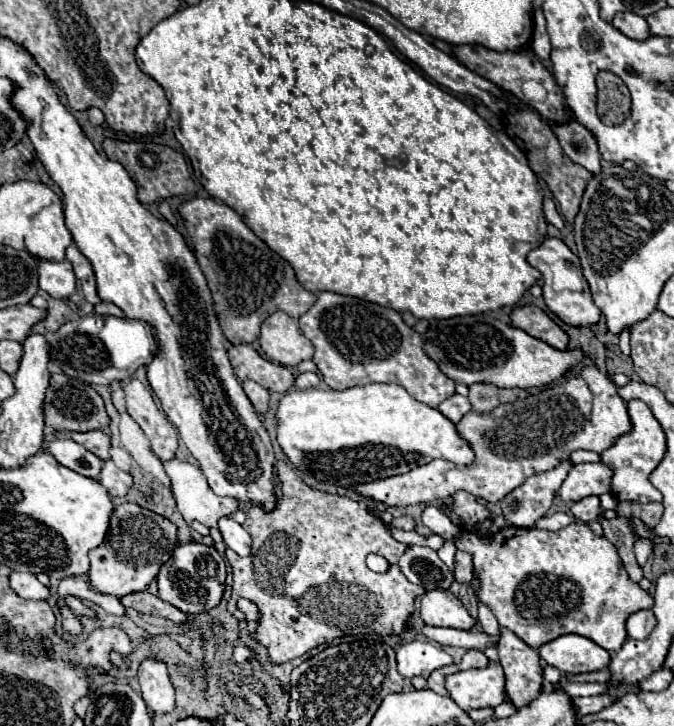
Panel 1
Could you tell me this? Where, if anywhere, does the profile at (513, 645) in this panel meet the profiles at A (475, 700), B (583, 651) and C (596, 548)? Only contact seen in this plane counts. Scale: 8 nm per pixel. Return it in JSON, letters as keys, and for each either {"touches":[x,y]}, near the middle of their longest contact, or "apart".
{"A":{"touches":[503,676]},"B":{"touches":[540,656]},"C":{"touches":[519,637]}}

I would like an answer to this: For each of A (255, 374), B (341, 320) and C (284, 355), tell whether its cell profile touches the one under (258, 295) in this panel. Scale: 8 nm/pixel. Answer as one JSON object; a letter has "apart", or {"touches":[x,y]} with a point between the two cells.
{"A":{"touches":[243,343]},"B":{"touches":[310,306]},"C":{"touches":[268,316]}}

